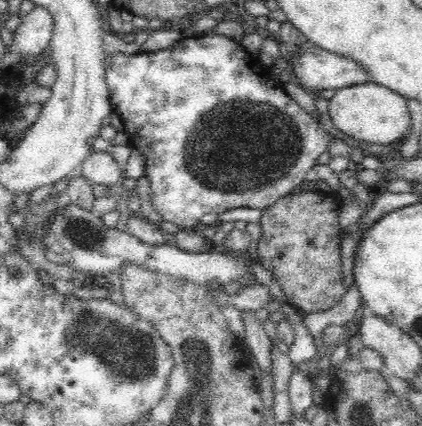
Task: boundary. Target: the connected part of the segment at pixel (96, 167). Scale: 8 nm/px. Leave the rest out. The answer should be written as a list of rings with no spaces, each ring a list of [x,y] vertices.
[[[93,151],[79,166],[78,173],[102,190],[122,182],[124,178],[117,161],[106,152]]]

